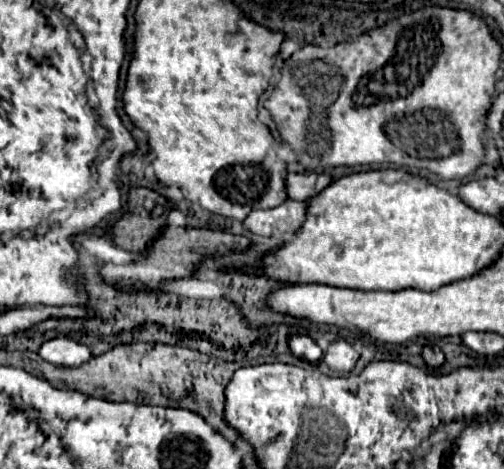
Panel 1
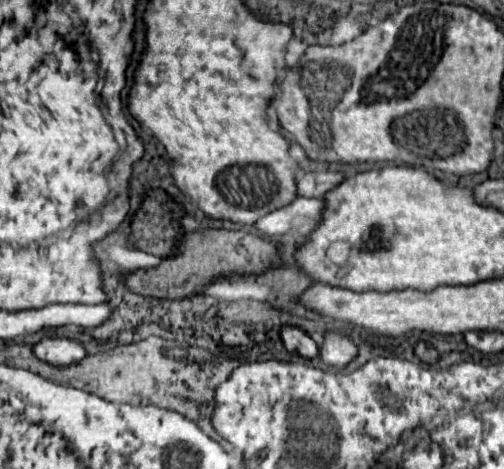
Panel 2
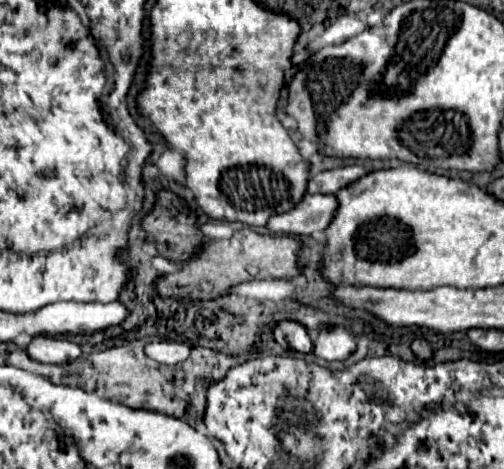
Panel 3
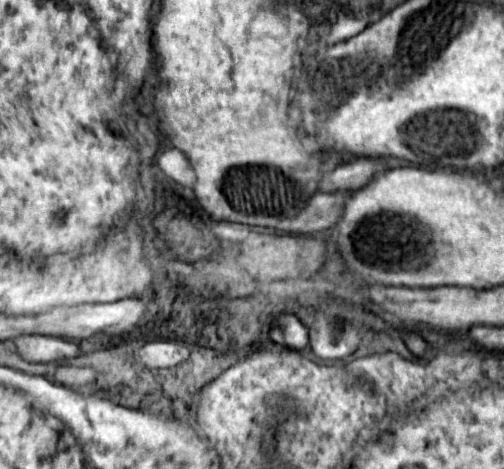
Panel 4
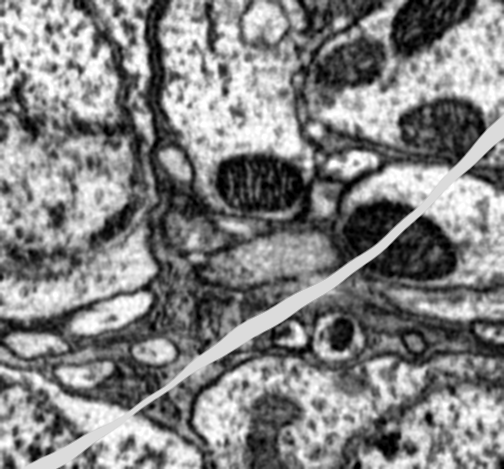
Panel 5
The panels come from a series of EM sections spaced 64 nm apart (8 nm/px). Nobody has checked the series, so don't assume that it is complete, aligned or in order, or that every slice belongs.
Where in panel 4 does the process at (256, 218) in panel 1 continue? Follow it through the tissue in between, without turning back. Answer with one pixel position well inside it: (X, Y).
(324, 213)

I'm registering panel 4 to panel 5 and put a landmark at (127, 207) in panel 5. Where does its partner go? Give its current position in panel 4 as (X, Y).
(131, 212)

